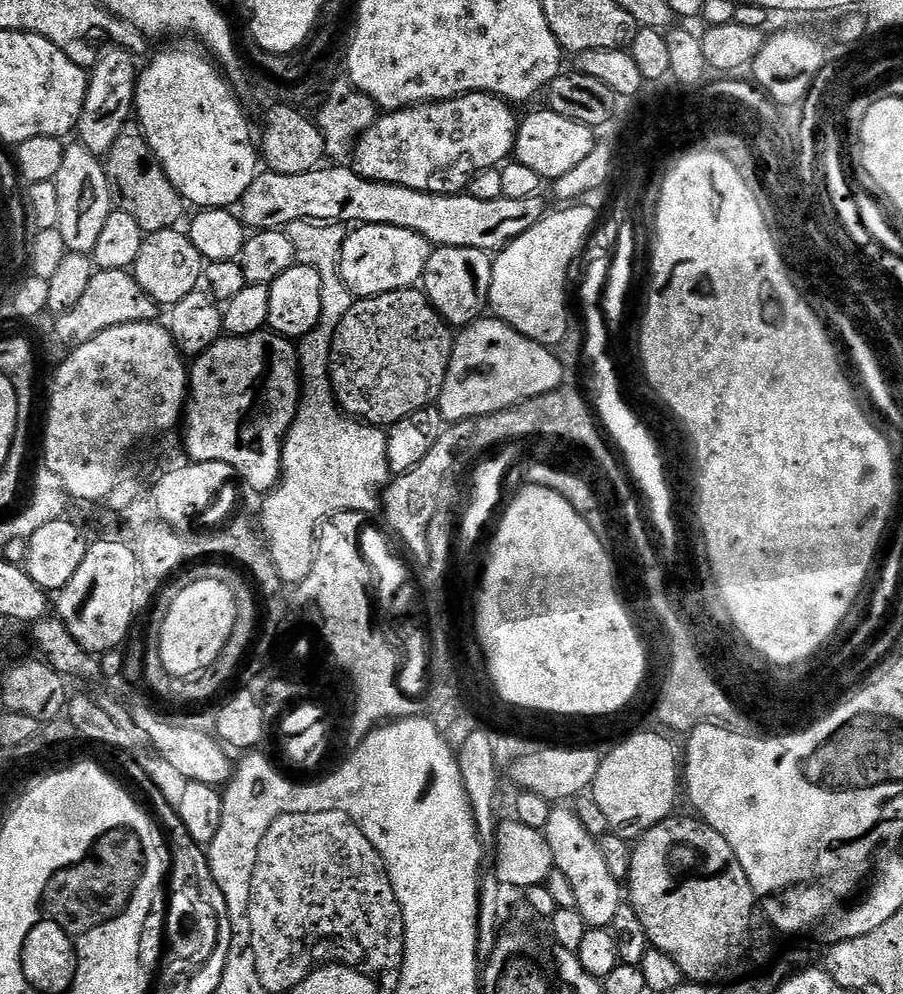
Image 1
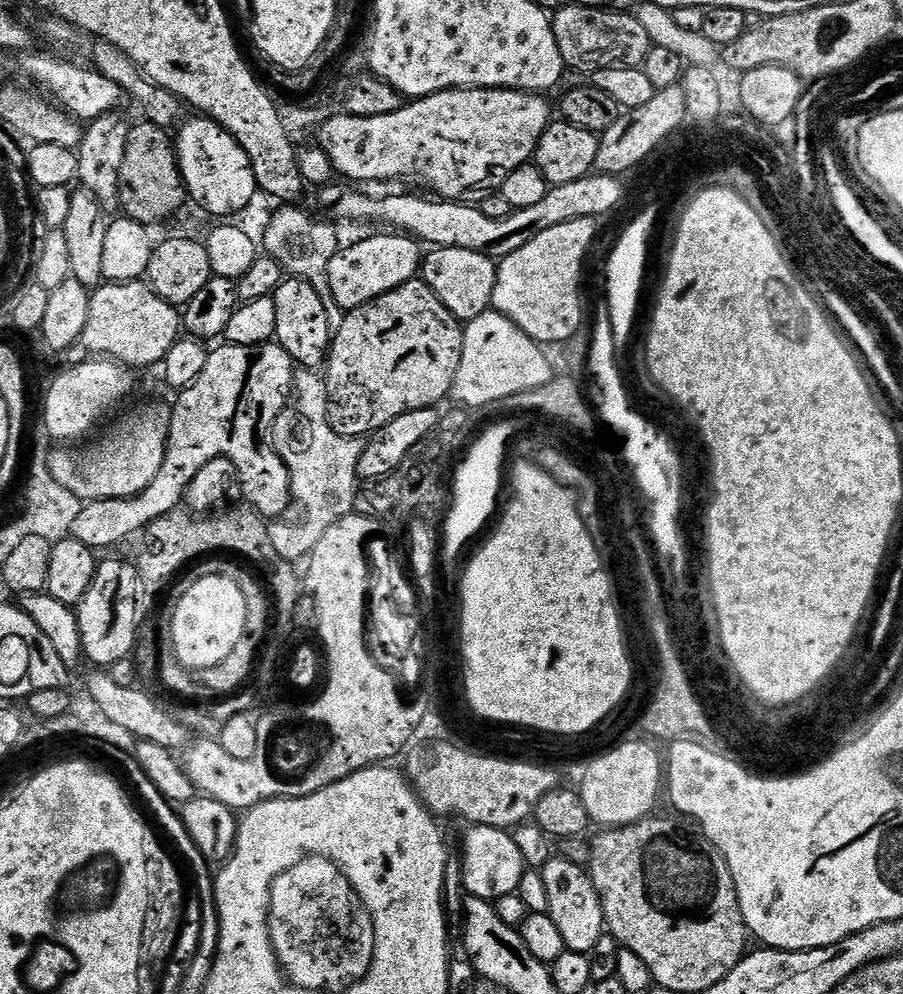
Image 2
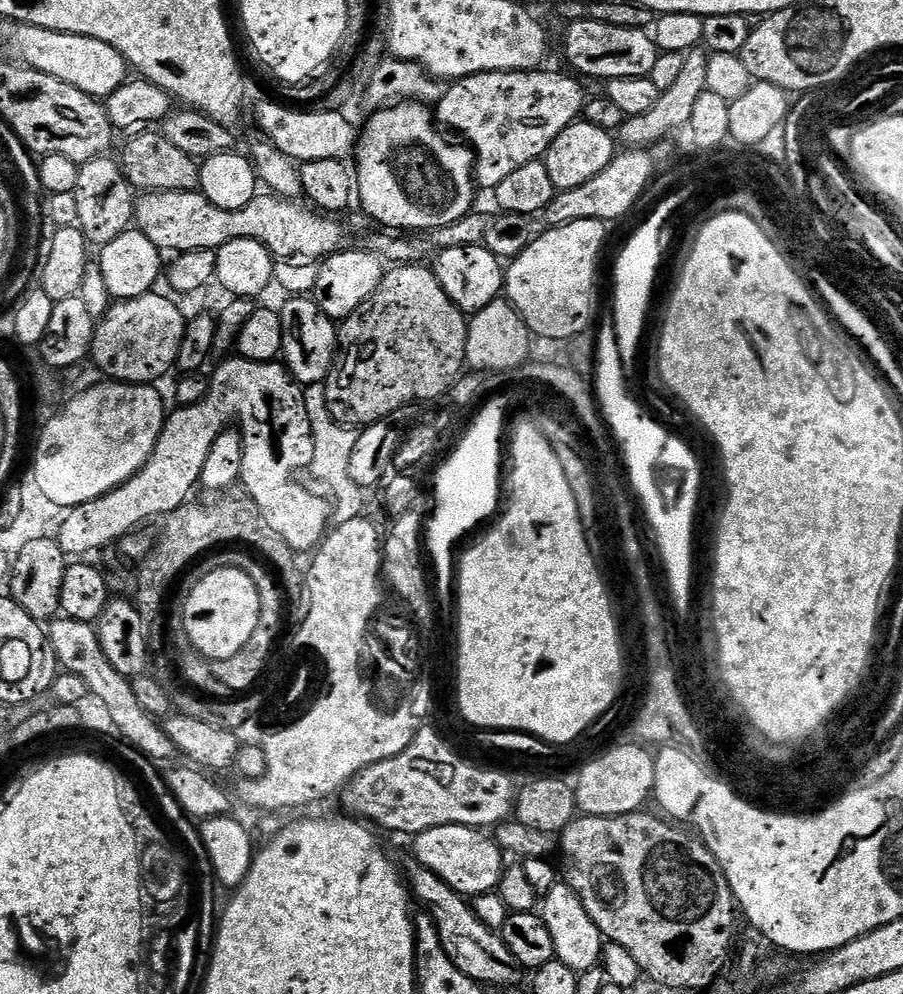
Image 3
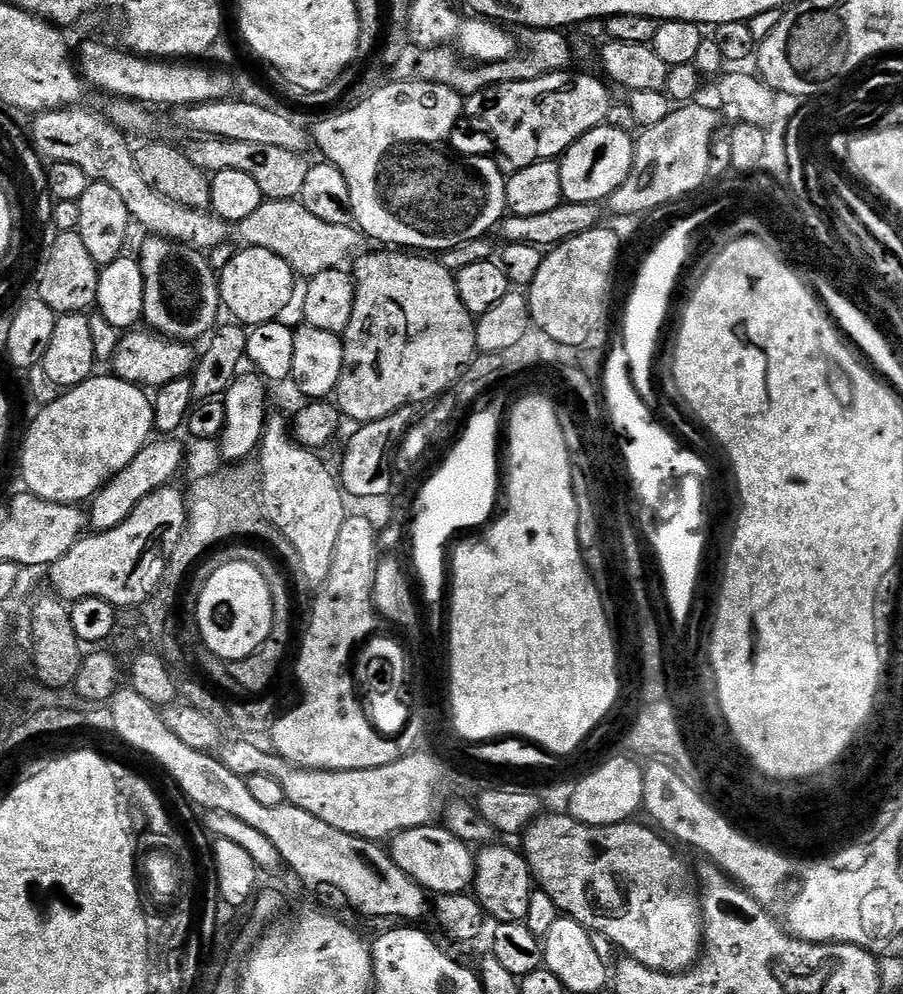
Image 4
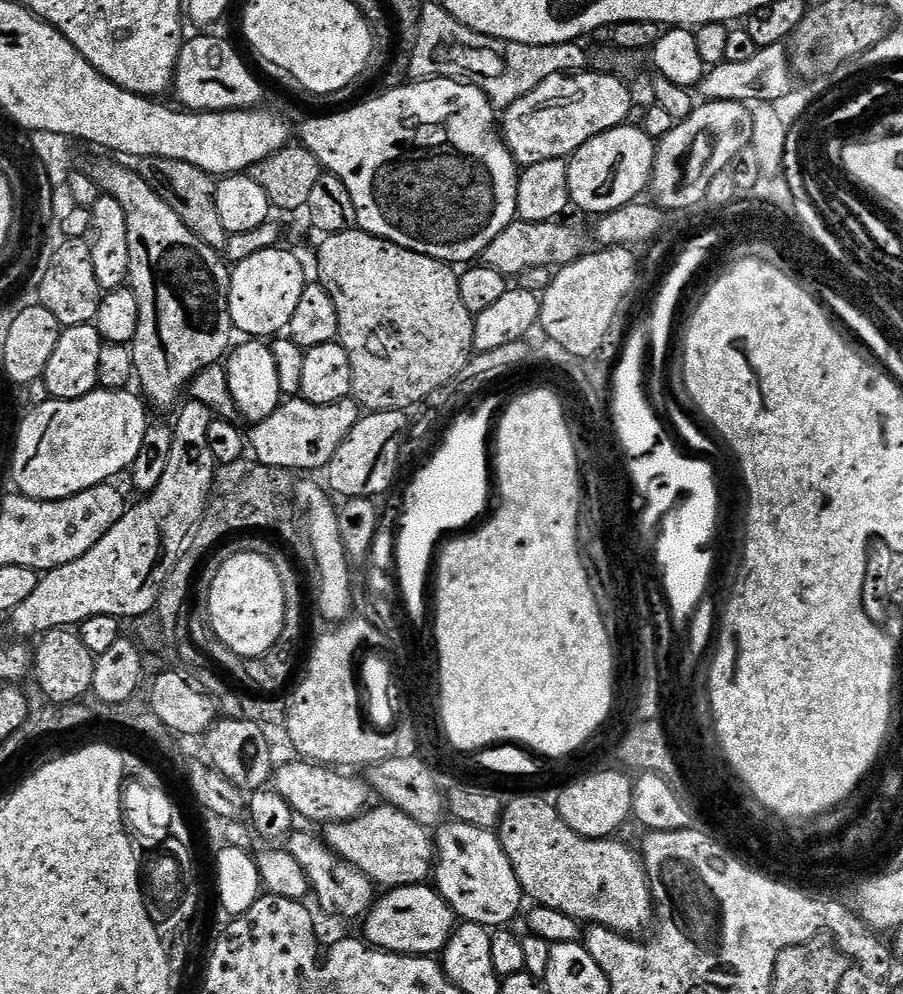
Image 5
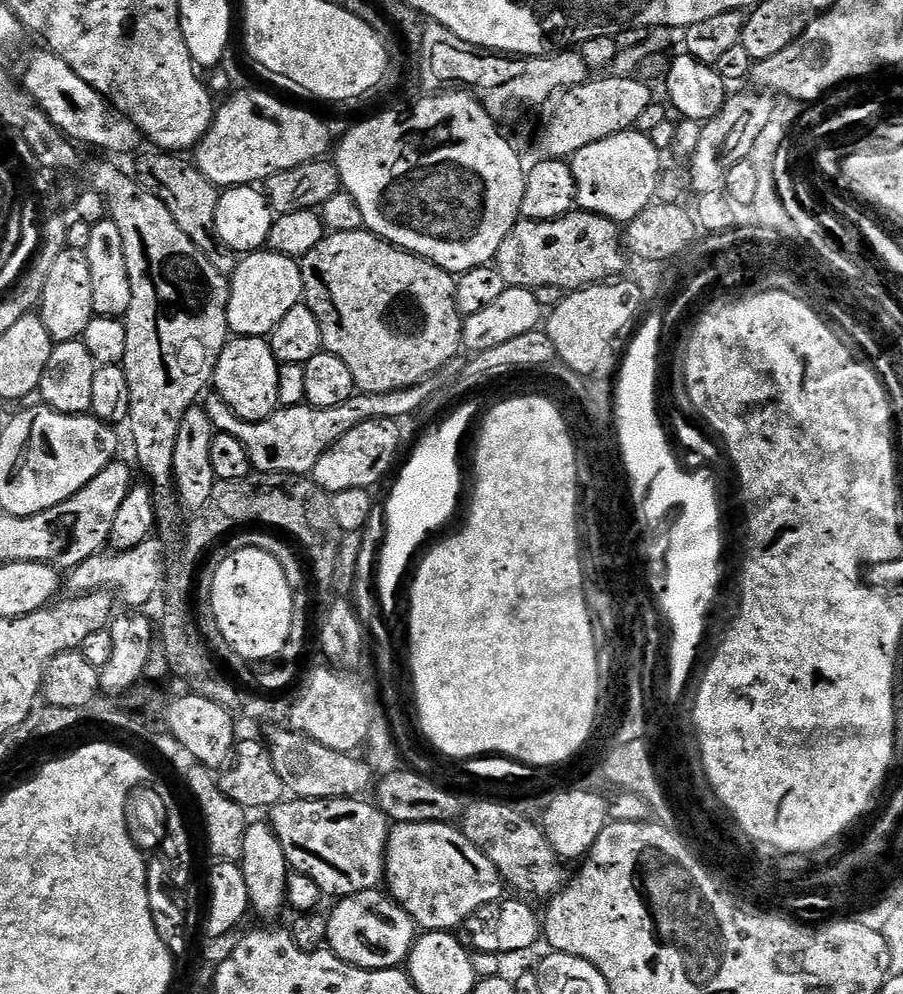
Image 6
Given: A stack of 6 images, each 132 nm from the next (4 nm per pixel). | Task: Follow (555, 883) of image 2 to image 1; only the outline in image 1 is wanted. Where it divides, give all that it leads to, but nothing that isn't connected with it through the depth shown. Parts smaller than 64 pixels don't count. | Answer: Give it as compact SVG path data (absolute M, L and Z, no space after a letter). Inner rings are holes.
M568 806L553 807L542 831L550 846L555 871L563 874L566 882L570 882L576 911L580 912L589 928L608 928L614 922L614 914L618 914L622 903L622 884L606 867L606 858L602 858L597 837L589 834L575 811Z

